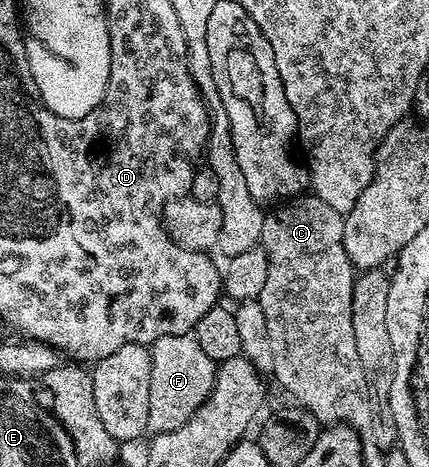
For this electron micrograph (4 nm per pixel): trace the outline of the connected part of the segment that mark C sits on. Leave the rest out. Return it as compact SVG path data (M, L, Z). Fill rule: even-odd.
M297 196L275 208L269 209L262 220L261 243L268 257L266 268L266 285L263 286L259 296L262 304L262 312L266 315L266 332L270 335L270 352L274 356L274 368L271 377L288 394L293 394L295 401L305 407L319 420L321 427L339 426L341 424L352 426L361 432L371 431L372 428L372 397L366 380L366 372L362 372L362 360L358 360L358 344L354 340L354 324L352 323L352 284L354 281L354 267L352 261L346 256L346 250L342 244L342 232L344 231L344 215L334 212L326 200L315 196Z

